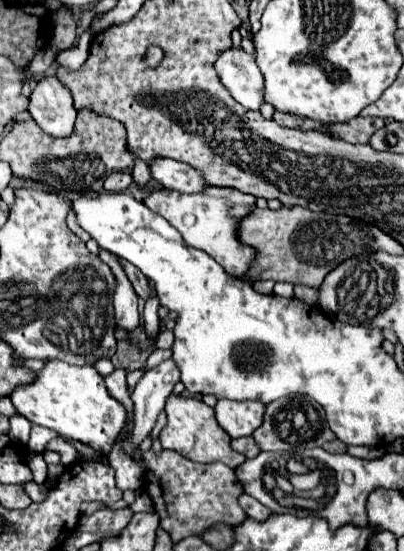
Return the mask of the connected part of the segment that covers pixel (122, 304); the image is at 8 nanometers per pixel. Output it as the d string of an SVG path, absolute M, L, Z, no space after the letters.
M99 251L99 257L113 269L113 275L117 277L117 287L115 287L115 323L117 327L125 331L135 331L139 325L139 311L137 311L137 293L133 291L129 279L125 277L125 271L121 269L121 263L117 257L109 251Z

